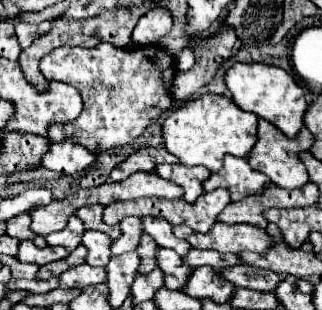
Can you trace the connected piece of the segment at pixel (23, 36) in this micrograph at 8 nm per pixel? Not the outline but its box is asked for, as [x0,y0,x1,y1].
[16,21,51,48]

